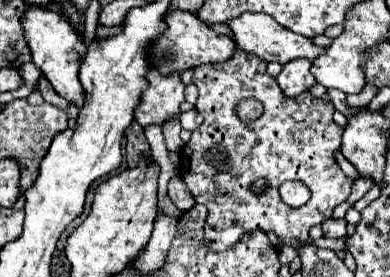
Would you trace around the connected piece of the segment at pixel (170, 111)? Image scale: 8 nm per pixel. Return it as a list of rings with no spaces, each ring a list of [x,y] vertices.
[[[150,70],[146,74],[148,88],[140,96],[140,104],[134,110],[134,120],[148,128],[152,124],[164,126],[170,120],[180,118],[180,104],[184,102],[184,84],[180,76],[158,76]]]

